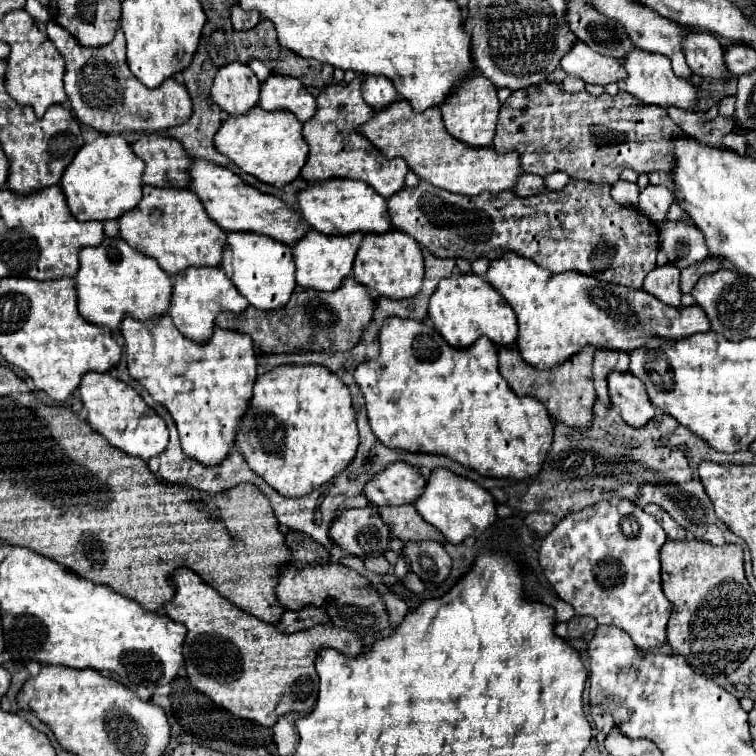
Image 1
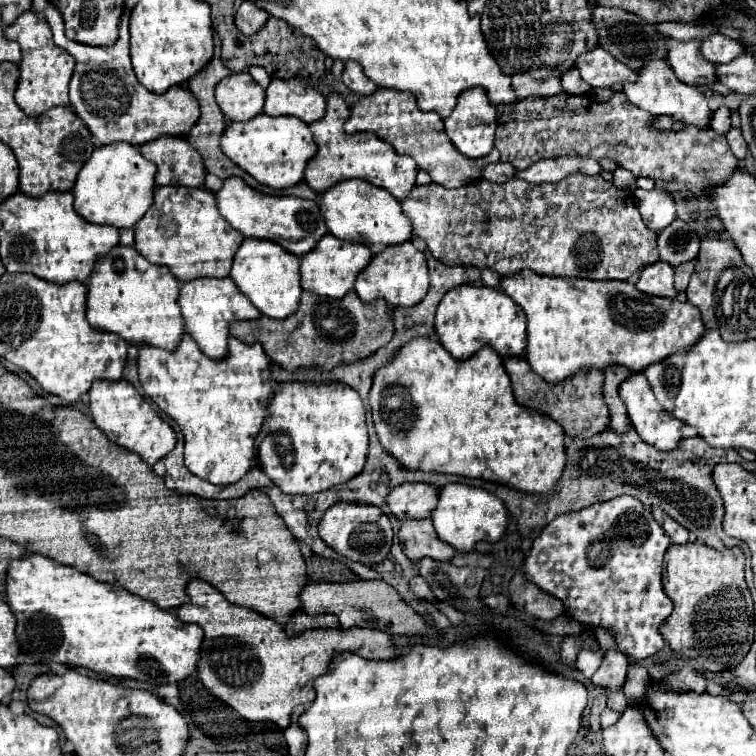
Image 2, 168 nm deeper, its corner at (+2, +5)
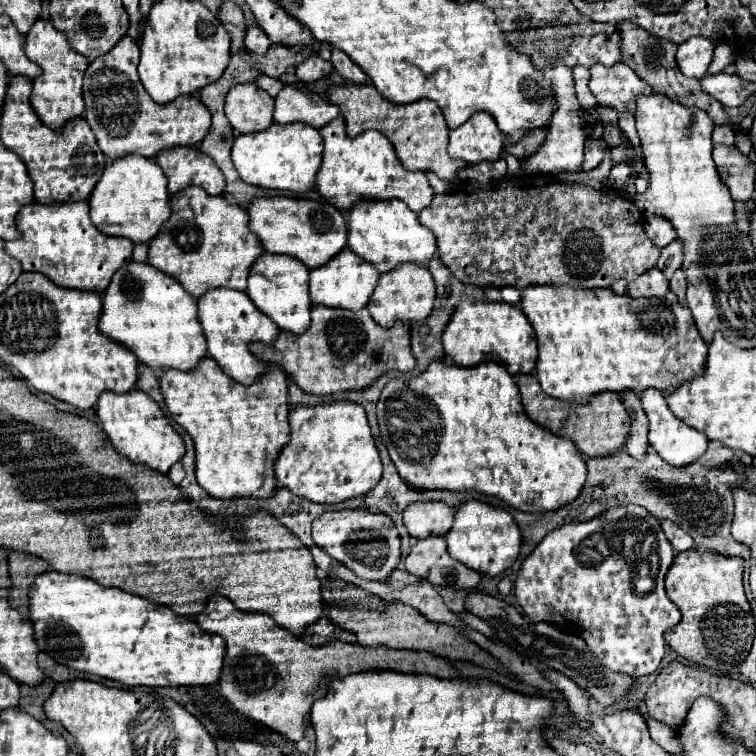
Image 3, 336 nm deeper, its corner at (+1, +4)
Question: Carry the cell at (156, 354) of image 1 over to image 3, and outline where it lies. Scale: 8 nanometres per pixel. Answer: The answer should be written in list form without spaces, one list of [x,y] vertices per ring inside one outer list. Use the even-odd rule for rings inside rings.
[[[201,358],[191,370],[173,370],[163,368],[159,378],[161,394],[165,398],[167,410],[171,418],[187,430],[195,444],[195,474],[201,488],[205,488],[211,496],[217,498],[237,498],[237,496],[255,496],[265,498],[273,494],[275,476],[273,476],[273,460],[277,452],[289,440],[289,424],[287,424],[287,382],[285,372],[277,364],[267,364],[265,372],[249,386],[235,382],[231,376],[221,372],[221,368],[211,358]]]

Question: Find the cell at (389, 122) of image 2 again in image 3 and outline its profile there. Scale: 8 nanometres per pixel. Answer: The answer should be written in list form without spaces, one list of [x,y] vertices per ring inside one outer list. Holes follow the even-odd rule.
[[[345,84],[345,86],[331,86],[327,90],[329,102],[341,106],[341,114],[347,122],[347,134],[357,136],[363,130],[375,128],[381,134],[385,134],[391,144],[395,146],[395,152],[399,160],[409,170],[431,170],[443,180],[457,182],[459,170],[465,168],[463,162],[453,160],[447,154],[447,124],[443,118],[443,112],[437,108],[437,104],[429,100],[417,100],[411,104],[395,104],[389,102],[385,96],[381,96],[373,84]]]

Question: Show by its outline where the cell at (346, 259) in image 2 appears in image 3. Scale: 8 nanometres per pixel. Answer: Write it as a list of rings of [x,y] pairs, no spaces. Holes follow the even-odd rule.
[[[343,248],[327,264],[309,270],[309,296],[313,304],[337,306],[337,308],[347,308],[357,312],[369,302],[369,296],[373,294],[377,278],[379,278],[379,272],[377,268],[373,268],[373,264],[357,256],[353,250]]]

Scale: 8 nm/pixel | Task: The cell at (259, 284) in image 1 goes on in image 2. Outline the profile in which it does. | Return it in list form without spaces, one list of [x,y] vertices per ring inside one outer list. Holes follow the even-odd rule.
[[[244,239],[240,245],[234,263],[232,263],[232,281],[238,289],[258,307],[258,311],[272,319],[286,319],[292,315],[300,303],[300,259],[284,251],[278,243],[264,239]]]

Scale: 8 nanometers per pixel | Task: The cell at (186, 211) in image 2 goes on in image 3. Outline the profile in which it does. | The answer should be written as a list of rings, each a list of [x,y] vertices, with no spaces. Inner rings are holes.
[[[189,186],[171,196],[171,216],[165,222],[165,228],[149,242],[147,262],[161,272],[169,272],[169,276],[177,278],[181,286],[195,298],[203,296],[211,288],[235,288],[245,290],[245,280],[249,276],[249,264],[263,252],[257,238],[245,228],[245,210],[237,204],[229,204],[223,196],[209,196],[197,186]]]

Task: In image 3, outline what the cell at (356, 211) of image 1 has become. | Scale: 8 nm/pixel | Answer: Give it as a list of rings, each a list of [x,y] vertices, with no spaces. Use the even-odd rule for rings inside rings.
[[[357,200],[347,212],[347,244],[379,272],[389,272],[401,262],[425,264],[435,256],[435,236],[401,200]]]

